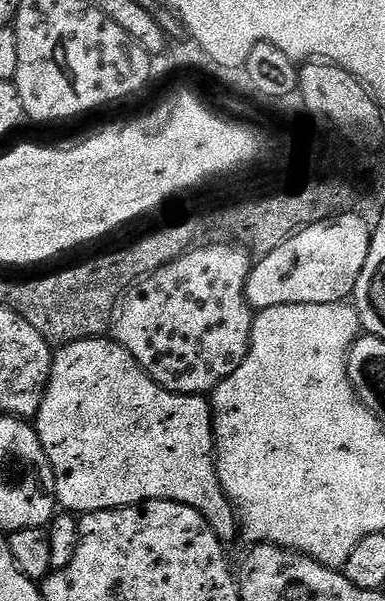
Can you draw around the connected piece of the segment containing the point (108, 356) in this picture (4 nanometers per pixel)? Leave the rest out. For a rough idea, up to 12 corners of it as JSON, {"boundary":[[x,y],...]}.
{"boundary":[[111,338],[54,353],[33,417],[72,514],[181,502],[241,532],[206,395]]}

